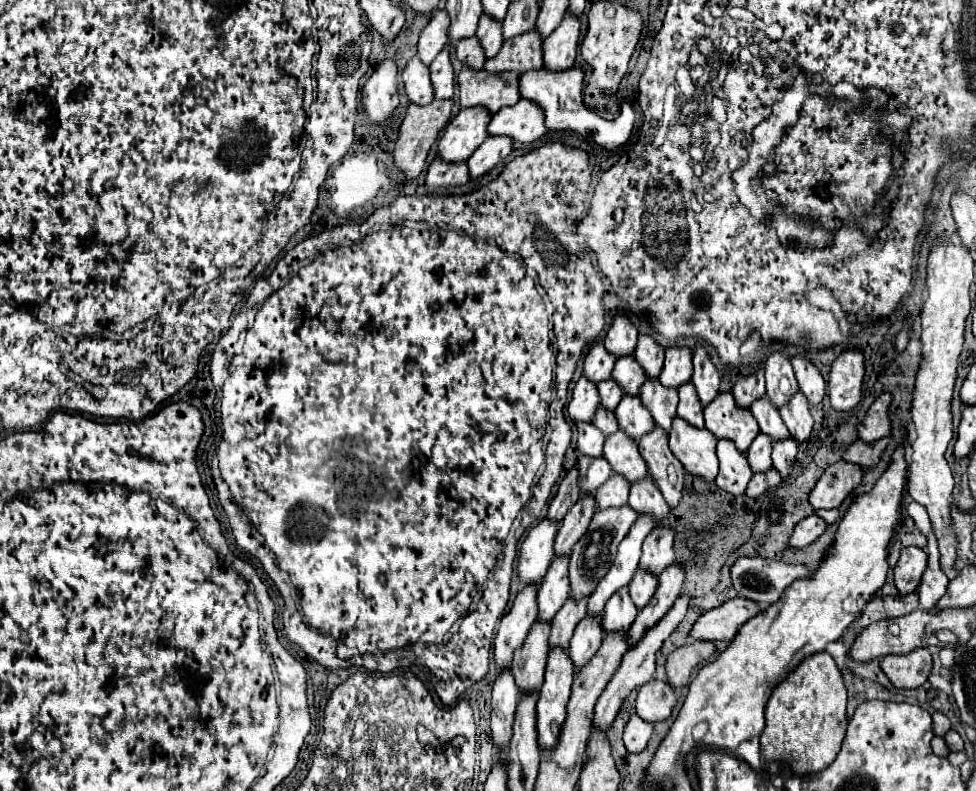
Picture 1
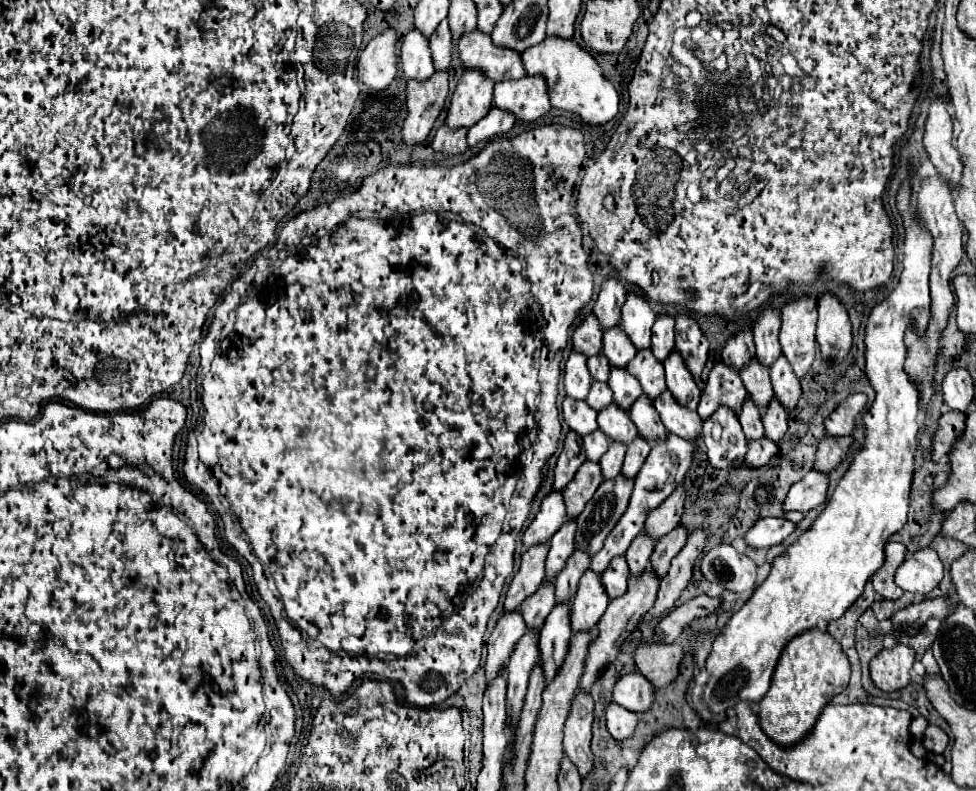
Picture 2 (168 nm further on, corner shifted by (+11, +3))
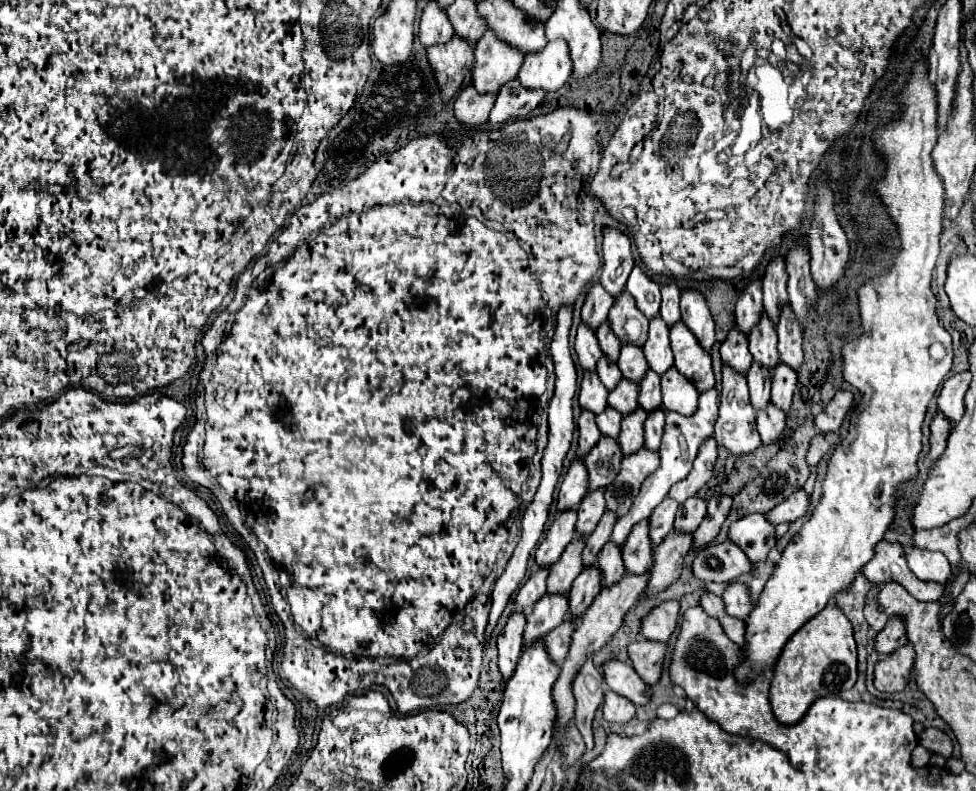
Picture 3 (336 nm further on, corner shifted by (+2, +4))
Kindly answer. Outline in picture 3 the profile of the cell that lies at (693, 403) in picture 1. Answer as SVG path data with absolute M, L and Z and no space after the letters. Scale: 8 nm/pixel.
M681 320L671 326L671 348L675 354L677 370L687 376L699 392L707 390L707 386L715 386L711 354L699 344L699 340Z

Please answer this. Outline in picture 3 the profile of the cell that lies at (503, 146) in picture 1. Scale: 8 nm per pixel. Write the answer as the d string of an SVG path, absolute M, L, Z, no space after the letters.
M519 78L509 80L507 84L501 86L495 106L489 114L489 122L491 124L501 124L501 122L509 122L515 120L519 116L527 116L531 114L545 98L545 90L543 88L527 88L519 82Z

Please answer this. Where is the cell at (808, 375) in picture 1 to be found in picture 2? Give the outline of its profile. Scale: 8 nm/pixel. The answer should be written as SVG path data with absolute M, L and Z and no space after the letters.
M812 297L790 301L782 309L780 345L798 379L802 379L810 371L814 361L816 319L816 299Z

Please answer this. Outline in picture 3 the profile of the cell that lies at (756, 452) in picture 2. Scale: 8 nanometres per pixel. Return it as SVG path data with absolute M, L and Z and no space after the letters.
M773 402L767 404L767 408L757 412L757 430L761 434L763 444L777 442L785 428L785 412L777 408Z

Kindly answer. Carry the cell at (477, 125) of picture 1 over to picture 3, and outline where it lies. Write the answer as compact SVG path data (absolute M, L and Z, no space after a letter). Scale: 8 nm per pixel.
M485 30L475 48L475 88L483 92L497 92L503 82L517 76L523 60L525 56L521 48L501 40L493 30Z

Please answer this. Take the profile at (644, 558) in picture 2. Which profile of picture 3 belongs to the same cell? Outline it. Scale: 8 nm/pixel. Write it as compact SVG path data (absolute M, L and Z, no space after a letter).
M665 498L651 514L649 518L649 534L653 544L661 544L663 538L673 530L673 520L675 520L675 512L677 512L677 502L673 498Z

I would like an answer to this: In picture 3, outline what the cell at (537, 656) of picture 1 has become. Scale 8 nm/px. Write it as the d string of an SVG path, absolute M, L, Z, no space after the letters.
M575 538L561 558L551 566L551 574L547 580L547 592L567 592L571 588L571 582L579 576L583 570L581 552L585 546L585 538Z

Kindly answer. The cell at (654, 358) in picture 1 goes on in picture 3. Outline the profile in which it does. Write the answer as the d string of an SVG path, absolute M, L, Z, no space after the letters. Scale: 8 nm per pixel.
M635 266L629 274L627 280L627 292L635 298L639 310L647 316L653 318L659 312L661 306L661 294L659 294L659 284L651 280L639 266Z

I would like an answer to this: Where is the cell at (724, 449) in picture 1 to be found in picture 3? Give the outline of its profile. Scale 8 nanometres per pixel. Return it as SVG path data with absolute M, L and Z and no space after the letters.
M723 366L723 390L719 402L719 418L715 422L715 438L721 446L729 448L735 454L749 454L761 446L761 438L755 428L755 410L749 402L747 378L731 366Z

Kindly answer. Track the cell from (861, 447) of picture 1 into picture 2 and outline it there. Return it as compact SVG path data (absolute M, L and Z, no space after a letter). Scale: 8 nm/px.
M826 437L822 439L822 443L818 445L818 453L816 453L816 465L814 469L818 471L824 471L824 473L830 473L832 469L836 469L844 457L848 455L848 447L842 447L838 443L838 437Z

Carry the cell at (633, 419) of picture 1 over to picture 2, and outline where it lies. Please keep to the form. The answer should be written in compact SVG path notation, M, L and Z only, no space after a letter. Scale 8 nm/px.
M612 369L608 387L614 393L614 405L622 407L624 411L628 411L632 407L632 403L642 395L640 383L628 371L614 371Z

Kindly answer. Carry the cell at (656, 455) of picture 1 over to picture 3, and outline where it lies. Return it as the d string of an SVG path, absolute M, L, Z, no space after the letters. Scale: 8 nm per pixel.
M647 370L643 380L639 382L639 404L651 412L661 406L661 390L659 390L659 374L655 370Z

